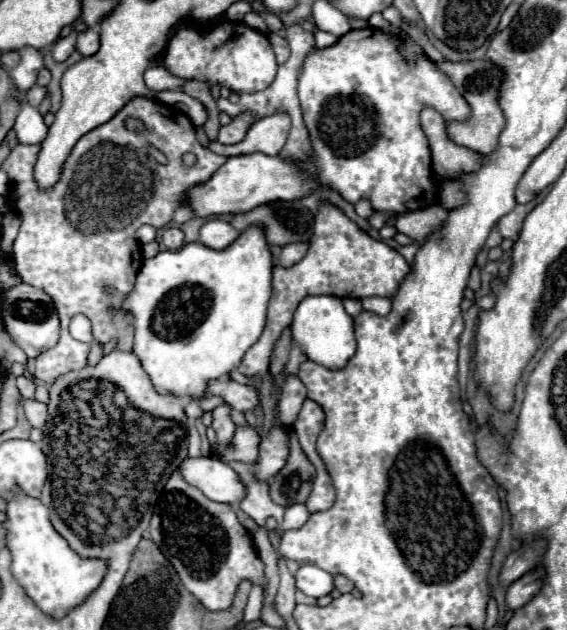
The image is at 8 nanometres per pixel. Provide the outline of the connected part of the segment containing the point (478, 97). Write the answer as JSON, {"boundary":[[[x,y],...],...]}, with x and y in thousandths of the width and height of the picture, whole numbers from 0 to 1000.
{"boundary":[[[838,95],[838,98],[767,98],[767,105],[792,121],[792,127],[802,133],[802,140],[813,146],[813,152],[824,159],[831,171],[831,184],[820,194],[788,194],[788,216],[802,229],[824,232],[838,241],[859,244],[873,238],[880,210],[887,206],[887,181],[880,165],[873,165],[873,152],[880,143],[880,127],[887,127],[887,114],[873,108],[873,102],[859,95]]]}

